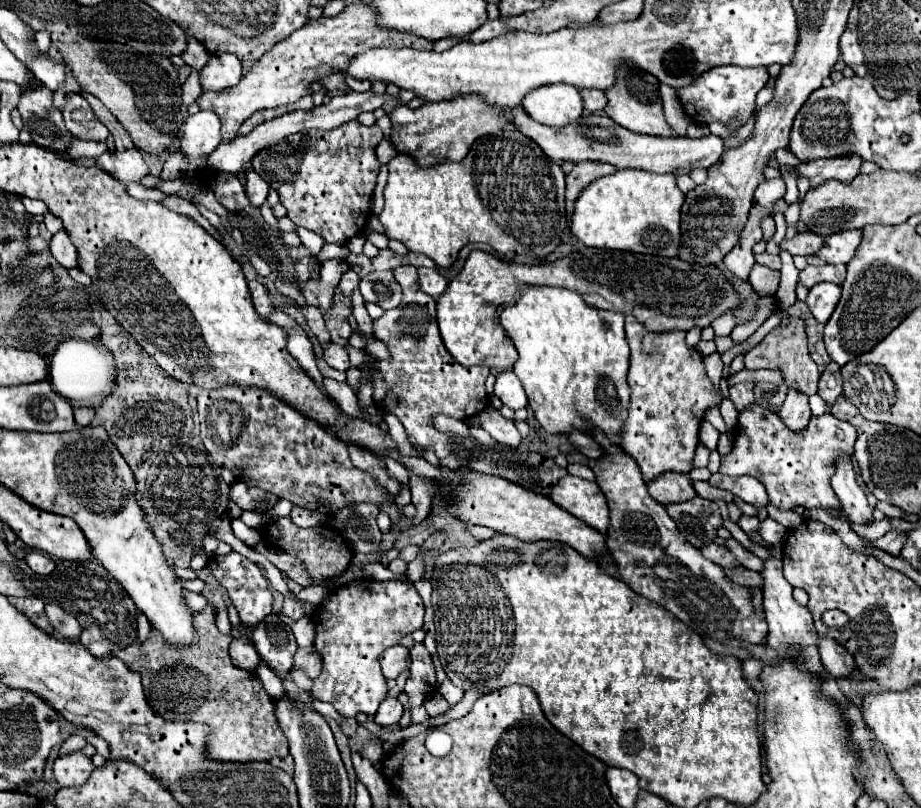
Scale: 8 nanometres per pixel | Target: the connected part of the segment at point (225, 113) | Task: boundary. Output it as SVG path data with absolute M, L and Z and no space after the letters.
M351 3L335 17L319 17L311 19L305 27L295 31L285 41L277 43L271 51L267 51L253 67L241 77L239 85L231 89L223 89L223 93L211 93L203 89L197 97L197 105L203 111L213 111L221 119L221 137L223 141L231 141L237 137L237 131L245 119L249 119L255 111L263 111L269 107L295 103L299 97L309 93L309 85L321 77L331 75L335 69L347 67L347 61L357 55L361 49L369 47L415 47L415 49L433 49L433 41L425 37L395 33L393 29L379 29L375 21L375 9L365 3Z

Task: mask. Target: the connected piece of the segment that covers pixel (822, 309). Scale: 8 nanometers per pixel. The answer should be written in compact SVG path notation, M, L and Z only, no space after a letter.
M821 283L821 285L815 285L811 291L809 291L809 297L807 297L807 305L813 313L813 317L819 321L819 323L827 323L827 319L831 317L835 305L839 303L839 297L841 297L841 287L835 285L835 283Z

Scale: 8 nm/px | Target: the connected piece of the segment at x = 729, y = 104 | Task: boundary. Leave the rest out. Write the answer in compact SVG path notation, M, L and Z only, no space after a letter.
M727 65L727 67L709 69L707 73L697 77L689 87L679 89L677 95L679 95L679 101L683 103L683 109L689 115L689 119L697 125L709 125L713 121L721 121L721 123L739 121L745 125L757 109L755 97L765 87L767 79L769 79L769 73L763 67L745 69L745 67Z

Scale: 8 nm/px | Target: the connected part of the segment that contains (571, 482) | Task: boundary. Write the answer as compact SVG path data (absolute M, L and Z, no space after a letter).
M567 475L559 479L559 483L551 491L551 501L561 509L569 511L577 519L585 521L587 525L595 527L597 531L605 533L609 525L609 511L607 501L593 481L585 481L581 477Z

